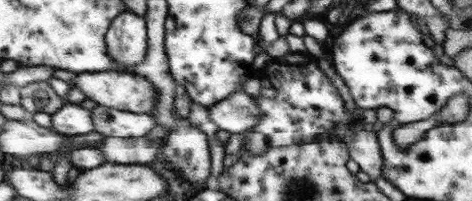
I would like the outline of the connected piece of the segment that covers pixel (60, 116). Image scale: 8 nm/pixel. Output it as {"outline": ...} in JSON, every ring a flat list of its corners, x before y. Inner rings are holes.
{"outline":[[67,102,62,110,58,113,52,114,52,128,60,133,70,136,92,133,92,131,96,131,93,110,84,108,80,103,76,104]]}

